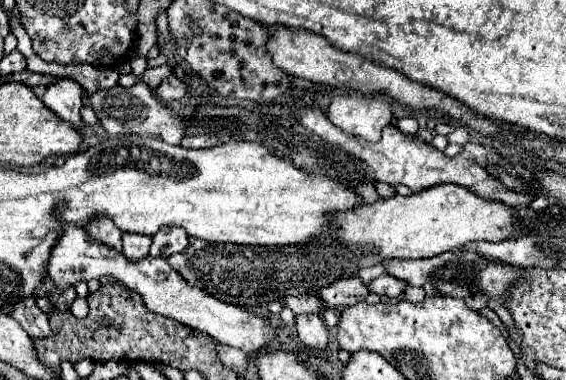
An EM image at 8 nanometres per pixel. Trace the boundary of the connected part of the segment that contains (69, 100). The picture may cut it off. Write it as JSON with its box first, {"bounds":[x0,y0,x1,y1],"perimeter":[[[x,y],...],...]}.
{"bounds":[43,81,83,127],"perimeter":[[[55,81],[47,87],[43,103],[63,121],[73,127],[81,127],[81,107],[83,107],[83,89],[75,81]]]}

